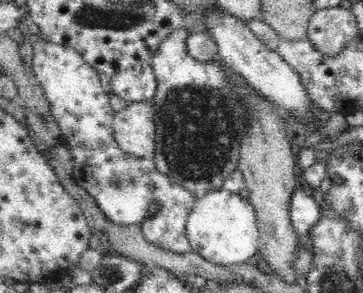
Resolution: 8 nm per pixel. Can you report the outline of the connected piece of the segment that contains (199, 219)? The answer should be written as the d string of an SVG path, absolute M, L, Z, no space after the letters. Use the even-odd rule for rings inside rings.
M225 189L207 193L196 199L186 221L187 237L191 249L207 261L217 265L237 265L254 262L258 258L260 231L256 211L249 200L239 193Z

